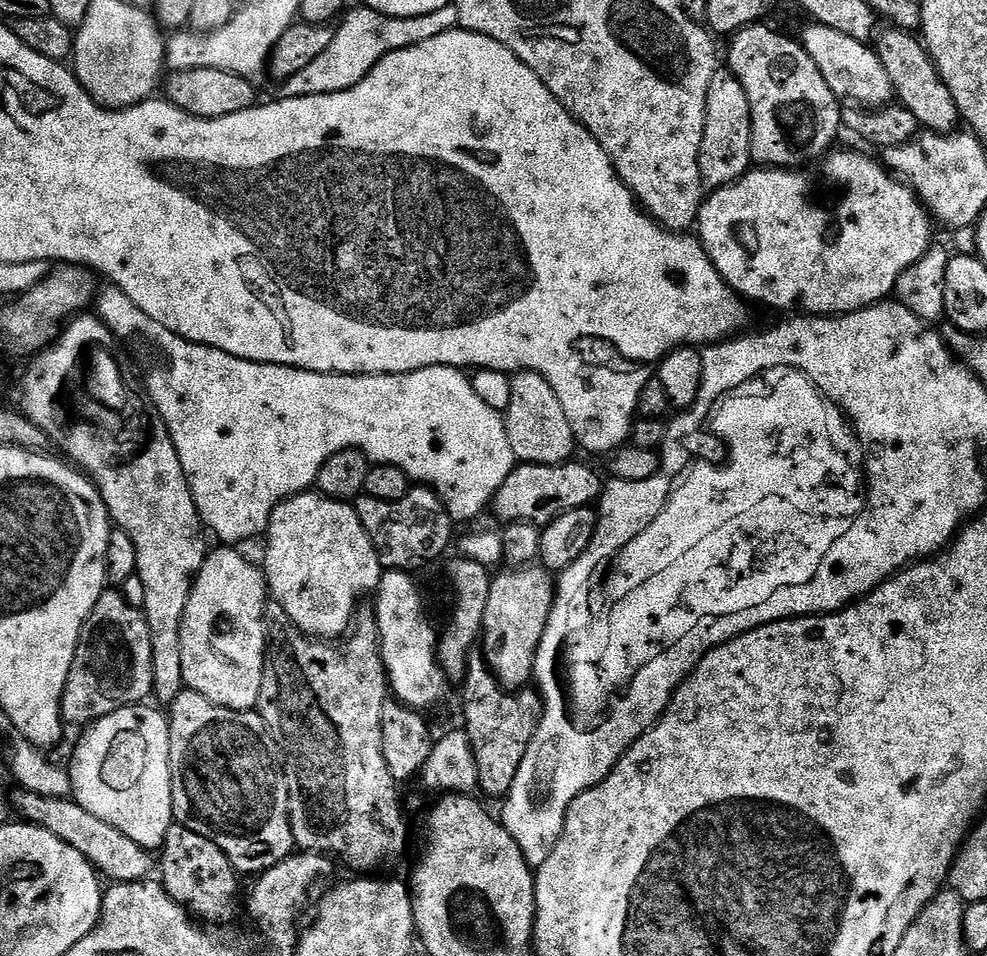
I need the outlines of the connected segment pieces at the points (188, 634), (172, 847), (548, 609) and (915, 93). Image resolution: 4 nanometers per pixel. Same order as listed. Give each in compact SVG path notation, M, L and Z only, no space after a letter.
M216 546L204 557L200 572L190 590L184 617L180 623L180 649L182 650L182 678L191 691L202 694L219 708L235 712L253 711L262 690L262 670L266 647L266 619L264 603L269 603L268 582L263 571L256 568L232 546Z
M173 822L164 839L164 846L158 852L158 872L159 868L159 879L170 894L170 898L174 898L174 902L181 904L197 921L208 926L220 926L216 924L224 924L227 920L235 918L238 873L226 858L226 854L222 854L222 850L218 850L218 846L214 846L214 842L210 842L202 834L194 834L194 830Z
M529 566L504 573L493 579L482 629L482 655L497 684L506 692L519 693L520 687L534 676L534 665L544 644L544 632L556 600L553 573L541 566Z
M889 27L887 31L875 37L874 51L892 84L895 99L903 108L910 110L910 114L914 114L921 129L937 134L951 133L961 123L960 112L936 65L928 56L927 48L911 32L902 32L894 27Z

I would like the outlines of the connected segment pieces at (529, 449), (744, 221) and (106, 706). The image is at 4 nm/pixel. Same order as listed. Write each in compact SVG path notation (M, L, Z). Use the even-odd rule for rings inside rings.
M518 372L512 376L510 386L510 406L502 414L506 426L506 438L510 438L510 450L514 450L521 464L566 464L573 459L572 451L577 451L576 435L558 402L558 394L542 378L542 374Z
M832 150L811 166L799 170L787 168L765 168L749 170L741 180L736 180L724 188L715 189L700 206L698 221L698 239L704 253L707 254L721 279L737 296L745 301L765 304L768 308L777 308L784 314L807 314L813 316L843 316L849 312L861 312L872 304L881 303L893 295L899 276L912 264L918 262L933 243L930 217L916 193L901 182L884 167L879 159L871 160L860 152L836 152Z
M105 590L80 631L80 641L66 678L60 714L65 725L87 726L114 710L142 704L153 695L154 650L148 619L120 590Z

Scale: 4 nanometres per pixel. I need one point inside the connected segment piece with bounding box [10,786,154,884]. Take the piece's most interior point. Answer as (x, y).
(119, 859)

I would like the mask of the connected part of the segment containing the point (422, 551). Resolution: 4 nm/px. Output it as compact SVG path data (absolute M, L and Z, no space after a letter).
M409 487L408 493L398 498L398 502L382 502L361 494L356 497L354 507L378 554L381 569L415 573L415 568L434 563L452 540L453 518L430 488Z

